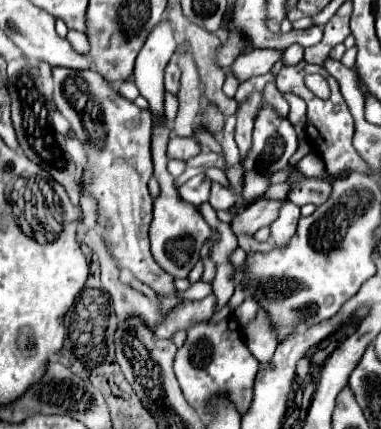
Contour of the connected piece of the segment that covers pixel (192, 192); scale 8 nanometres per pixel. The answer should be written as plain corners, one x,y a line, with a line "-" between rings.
185,182
181,188
179,188
179,194
181,198
185,198
187,202
193,202
193,204
205,204
209,202
209,194
211,194
211,184
207,186
199,186
197,182

